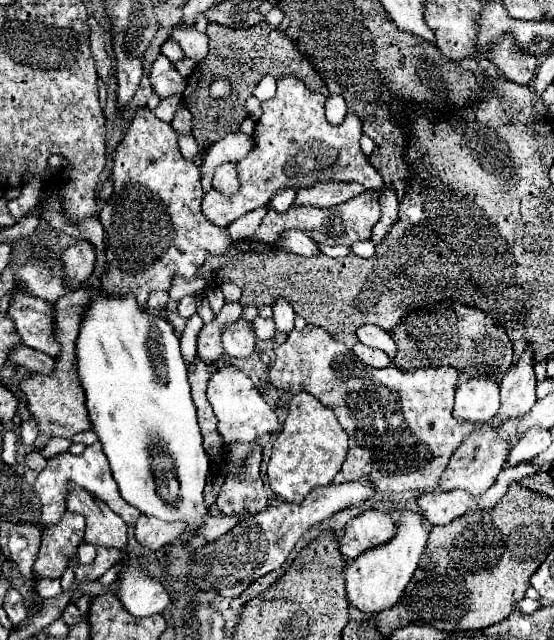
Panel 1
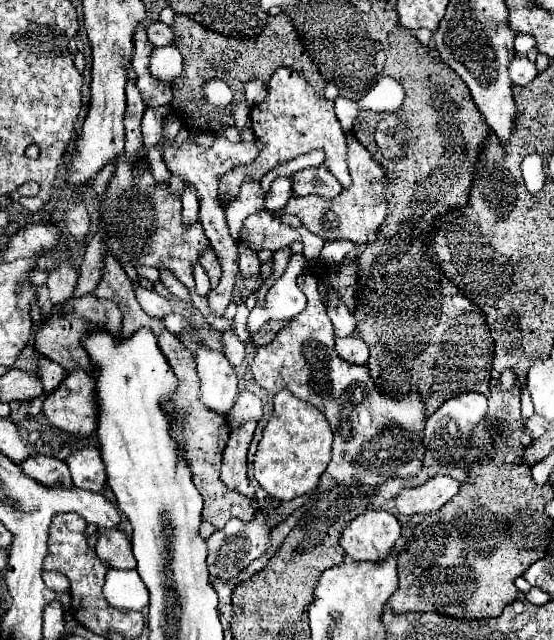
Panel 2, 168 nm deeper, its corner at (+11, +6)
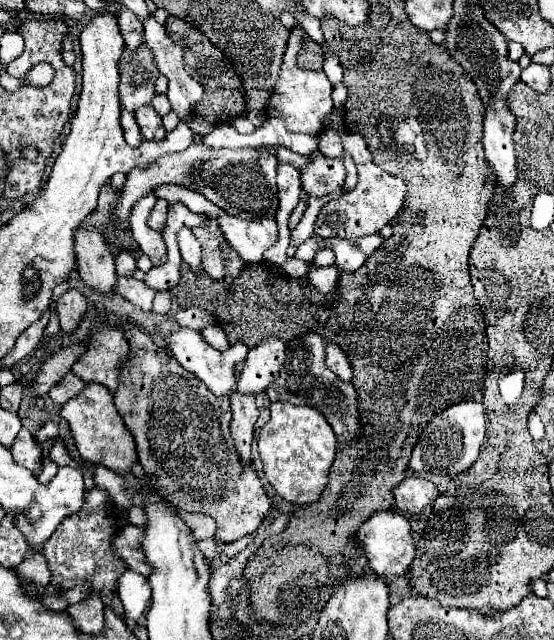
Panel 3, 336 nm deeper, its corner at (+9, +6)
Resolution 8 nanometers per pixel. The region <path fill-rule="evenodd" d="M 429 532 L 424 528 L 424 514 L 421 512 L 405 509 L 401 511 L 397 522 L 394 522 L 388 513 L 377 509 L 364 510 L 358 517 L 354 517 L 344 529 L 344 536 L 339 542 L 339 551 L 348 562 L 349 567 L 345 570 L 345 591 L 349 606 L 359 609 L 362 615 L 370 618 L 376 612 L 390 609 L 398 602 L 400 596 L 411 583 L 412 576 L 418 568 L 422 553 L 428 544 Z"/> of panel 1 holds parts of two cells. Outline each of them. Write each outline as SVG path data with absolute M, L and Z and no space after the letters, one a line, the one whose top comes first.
M377 509L364 510L346 524L339 551L349 563L364 551L390 541L396 531L396 522L388 513Z
M405 509L396 522L396 534L383 545L372 547L349 562L345 570L345 591L349 606L370 618L376 612L390 609L411 583L422 553L428 544L429 532L424 528L424 514Z

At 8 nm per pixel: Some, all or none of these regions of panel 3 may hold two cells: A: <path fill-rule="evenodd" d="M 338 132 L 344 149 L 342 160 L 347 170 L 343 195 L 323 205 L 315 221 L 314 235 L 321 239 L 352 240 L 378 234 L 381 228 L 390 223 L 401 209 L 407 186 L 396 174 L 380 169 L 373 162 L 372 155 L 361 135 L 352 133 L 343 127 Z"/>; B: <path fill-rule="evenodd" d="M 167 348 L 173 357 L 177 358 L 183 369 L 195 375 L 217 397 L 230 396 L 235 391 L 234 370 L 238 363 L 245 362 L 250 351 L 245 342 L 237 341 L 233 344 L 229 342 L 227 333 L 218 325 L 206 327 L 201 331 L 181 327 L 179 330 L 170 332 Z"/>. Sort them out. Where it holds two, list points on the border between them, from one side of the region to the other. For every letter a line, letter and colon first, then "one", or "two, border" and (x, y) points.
A: two, border (344, 152), (350, 156), (356, 166), (357, 182), (352, 189), (343, 191)
B: two, border (200, 331), (202, 337), (217, 350), (225, 351), (232, 344)

